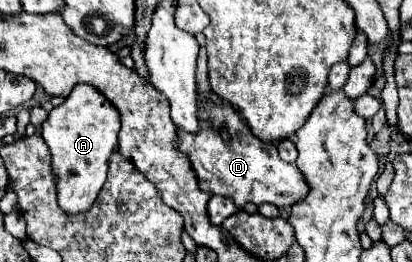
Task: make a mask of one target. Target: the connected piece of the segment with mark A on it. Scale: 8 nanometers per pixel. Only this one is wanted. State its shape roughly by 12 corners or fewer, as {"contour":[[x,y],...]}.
{"contour":[[73,87],[41,135],[57,203],[87,213],[109,157],[119,111],[99,89]]}

